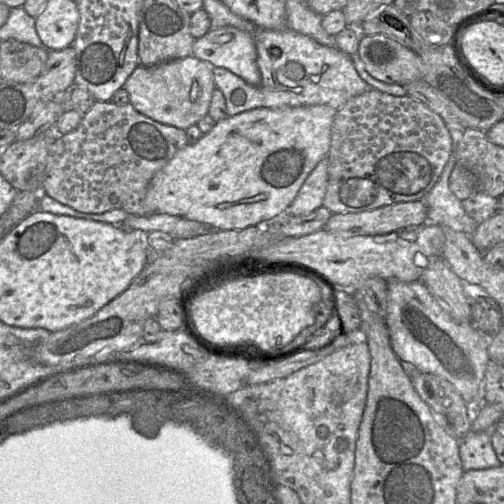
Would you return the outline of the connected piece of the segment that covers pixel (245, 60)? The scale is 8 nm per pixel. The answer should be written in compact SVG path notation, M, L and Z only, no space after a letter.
M232 26L210 30L195 39L192 56L211 67L225 68L248 84L258 86L261 83L255 41L246 31Z

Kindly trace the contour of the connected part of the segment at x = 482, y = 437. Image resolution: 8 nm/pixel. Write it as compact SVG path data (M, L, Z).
M470 430L459 440L459 456L464 471L484 470L501 465L492 446L490 431Z

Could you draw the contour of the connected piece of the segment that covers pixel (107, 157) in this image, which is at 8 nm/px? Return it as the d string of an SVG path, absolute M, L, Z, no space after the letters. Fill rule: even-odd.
M96 101L83 115L75 130L67 134L54 135L49 145L47 175L41 193L83 213L101 214L120 209L128 214L148 216L144 198L149 183L175 153L187 144L185 130L142 115L130 102L117 105L112 101Z

